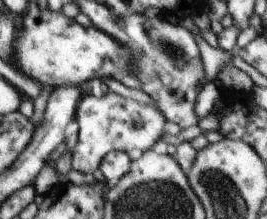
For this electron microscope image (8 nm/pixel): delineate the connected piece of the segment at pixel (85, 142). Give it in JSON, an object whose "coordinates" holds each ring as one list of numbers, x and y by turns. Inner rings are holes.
{"coordinates":[[106,90,100,98,91,94,83,96,77,104,74,118,78,131,76,144,71,151,71,168,86,174,92,174,98,168,98,162,108,151,147,151,164,134,166,122,156,103,143,104,120,97,112,90]]}

